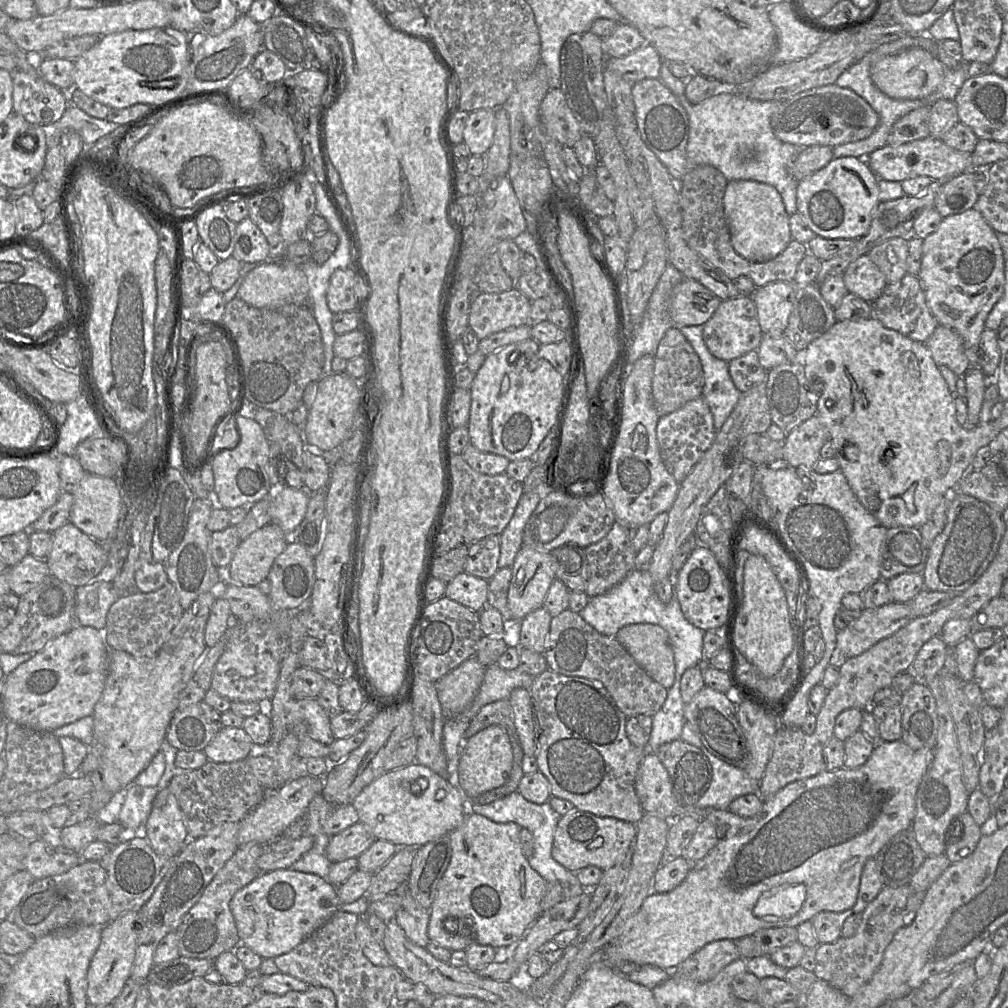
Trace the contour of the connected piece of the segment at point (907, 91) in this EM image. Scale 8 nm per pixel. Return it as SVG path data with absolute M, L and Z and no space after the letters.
M913 47L898 54L885 56L872 64L870 75L875 86L894 99L916 100L932 94L944 79L945 66L930 52Z

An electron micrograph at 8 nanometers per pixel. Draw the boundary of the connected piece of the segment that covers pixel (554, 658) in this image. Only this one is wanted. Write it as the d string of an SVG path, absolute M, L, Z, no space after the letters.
M569 608L552 618L543 654L553 672L600 681L628 718L653 716L666 701L667 689L654 681L615 637L599 633Z

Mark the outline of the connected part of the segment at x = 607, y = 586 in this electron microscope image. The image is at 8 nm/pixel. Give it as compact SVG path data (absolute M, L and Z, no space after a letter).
M617 522L603 539L584 550L589 566L585 593L589 597L607 593L635 570L637 552L629 540L629 528Z

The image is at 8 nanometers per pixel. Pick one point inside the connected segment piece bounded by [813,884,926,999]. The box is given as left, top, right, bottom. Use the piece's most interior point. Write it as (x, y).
(847, 964)

